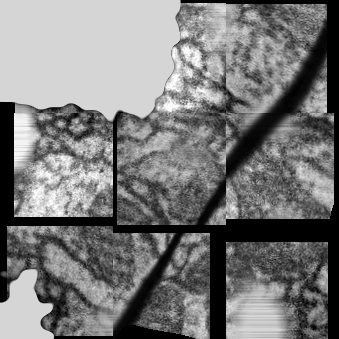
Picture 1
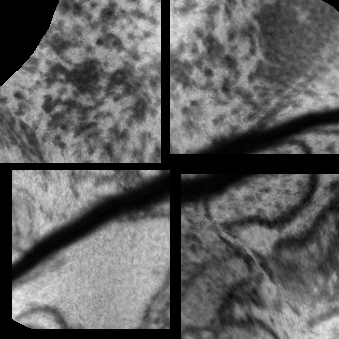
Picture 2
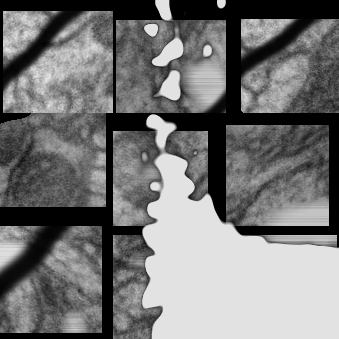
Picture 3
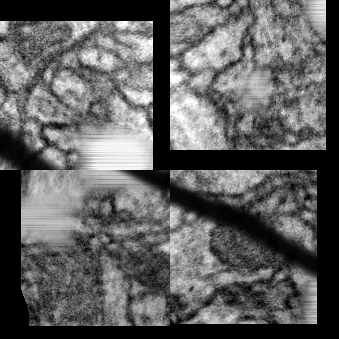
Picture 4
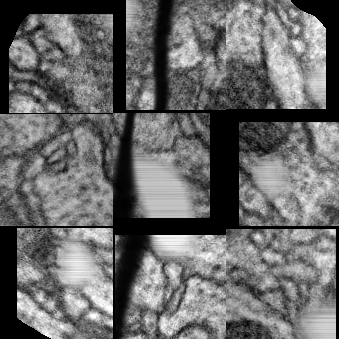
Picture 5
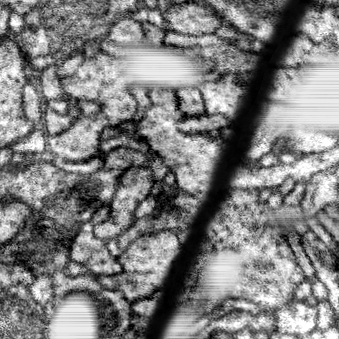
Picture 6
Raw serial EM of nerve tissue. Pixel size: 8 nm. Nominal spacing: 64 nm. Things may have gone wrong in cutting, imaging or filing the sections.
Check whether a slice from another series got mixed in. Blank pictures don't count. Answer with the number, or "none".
2

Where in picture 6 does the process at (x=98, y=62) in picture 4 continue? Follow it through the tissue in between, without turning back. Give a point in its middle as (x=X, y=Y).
(x=128, y=33)

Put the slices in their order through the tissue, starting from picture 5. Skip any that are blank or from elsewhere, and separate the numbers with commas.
5, 1, 3, 6, 4

